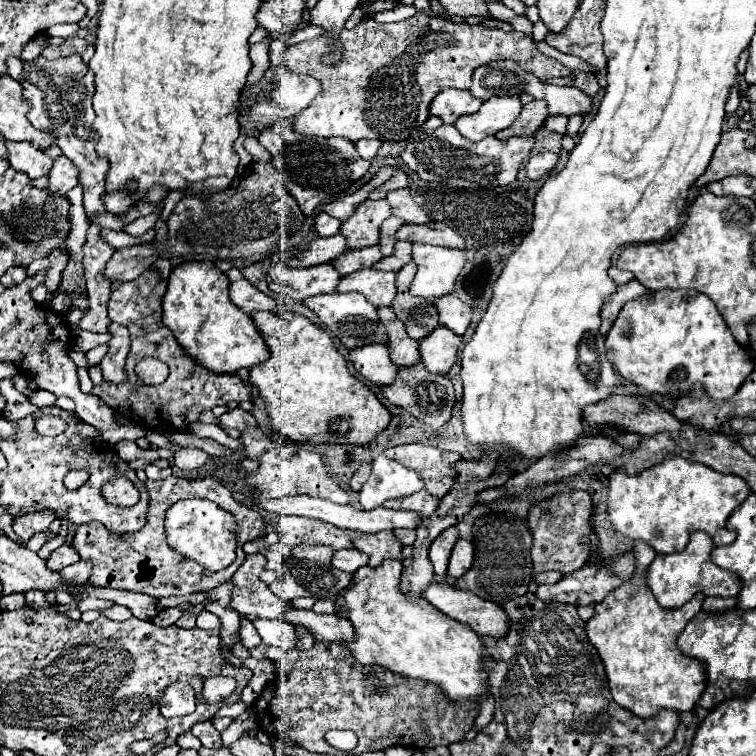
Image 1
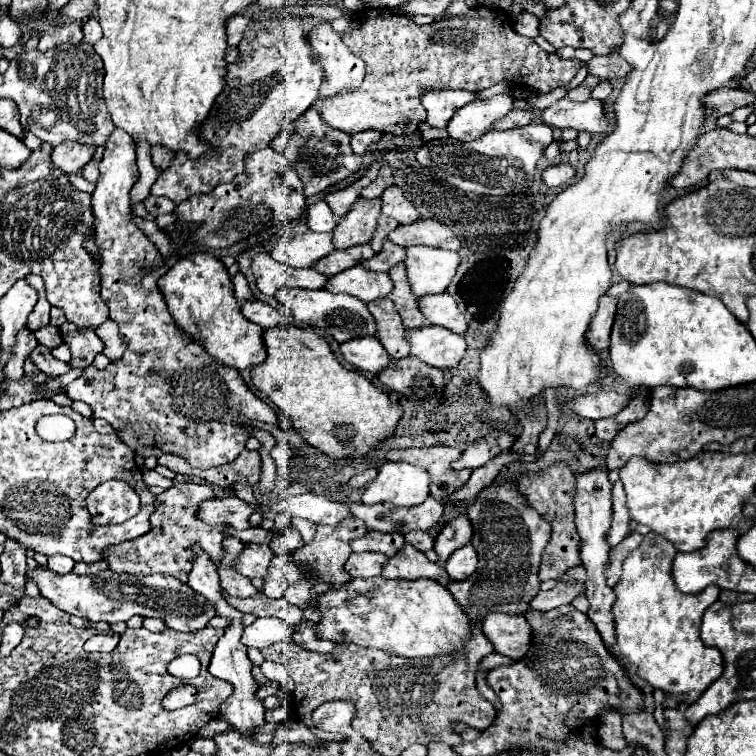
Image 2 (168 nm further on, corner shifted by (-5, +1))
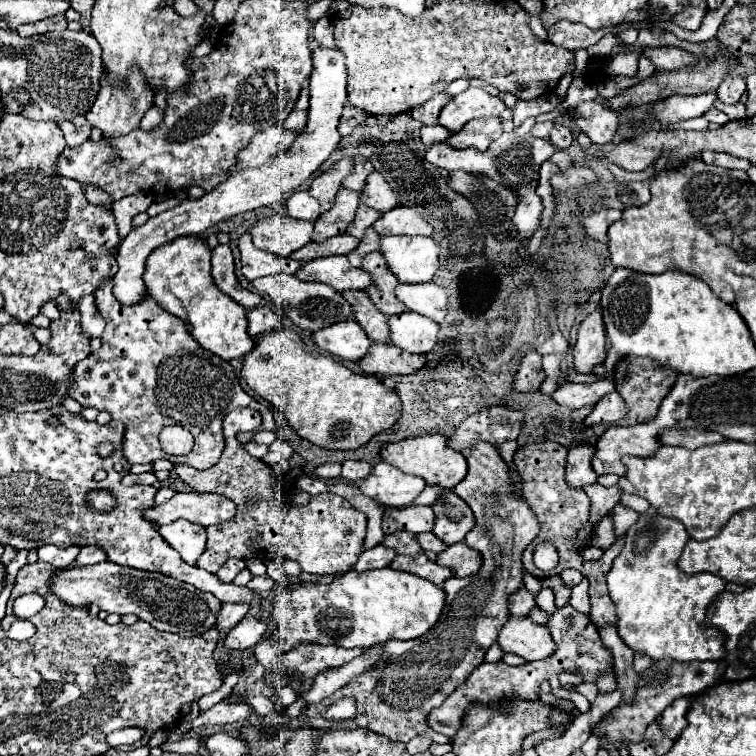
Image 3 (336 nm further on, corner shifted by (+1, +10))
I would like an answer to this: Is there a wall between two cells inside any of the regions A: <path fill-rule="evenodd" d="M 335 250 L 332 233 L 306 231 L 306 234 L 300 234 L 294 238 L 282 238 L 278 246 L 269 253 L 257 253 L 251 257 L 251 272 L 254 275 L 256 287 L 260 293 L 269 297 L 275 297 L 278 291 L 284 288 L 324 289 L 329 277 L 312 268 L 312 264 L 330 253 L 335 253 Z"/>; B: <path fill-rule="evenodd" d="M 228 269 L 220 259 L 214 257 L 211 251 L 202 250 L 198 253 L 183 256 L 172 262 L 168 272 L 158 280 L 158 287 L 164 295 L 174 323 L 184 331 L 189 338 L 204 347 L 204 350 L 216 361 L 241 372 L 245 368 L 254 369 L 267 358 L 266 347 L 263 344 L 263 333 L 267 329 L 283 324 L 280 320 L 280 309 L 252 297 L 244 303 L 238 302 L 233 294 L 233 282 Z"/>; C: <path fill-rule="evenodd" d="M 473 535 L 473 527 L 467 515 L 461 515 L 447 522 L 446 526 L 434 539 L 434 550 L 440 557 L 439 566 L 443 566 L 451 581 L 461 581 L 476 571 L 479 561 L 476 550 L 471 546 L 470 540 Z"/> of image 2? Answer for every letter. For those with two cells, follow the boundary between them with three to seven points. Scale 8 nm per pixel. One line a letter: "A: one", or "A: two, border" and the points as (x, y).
A: two, border (269, 252), (275, 259), (287, 265), (311, 267)
B: two, border (241, 303), (241, 313), (264, 331)
C: two, border (469, 543), (459, 547), (443, 565)

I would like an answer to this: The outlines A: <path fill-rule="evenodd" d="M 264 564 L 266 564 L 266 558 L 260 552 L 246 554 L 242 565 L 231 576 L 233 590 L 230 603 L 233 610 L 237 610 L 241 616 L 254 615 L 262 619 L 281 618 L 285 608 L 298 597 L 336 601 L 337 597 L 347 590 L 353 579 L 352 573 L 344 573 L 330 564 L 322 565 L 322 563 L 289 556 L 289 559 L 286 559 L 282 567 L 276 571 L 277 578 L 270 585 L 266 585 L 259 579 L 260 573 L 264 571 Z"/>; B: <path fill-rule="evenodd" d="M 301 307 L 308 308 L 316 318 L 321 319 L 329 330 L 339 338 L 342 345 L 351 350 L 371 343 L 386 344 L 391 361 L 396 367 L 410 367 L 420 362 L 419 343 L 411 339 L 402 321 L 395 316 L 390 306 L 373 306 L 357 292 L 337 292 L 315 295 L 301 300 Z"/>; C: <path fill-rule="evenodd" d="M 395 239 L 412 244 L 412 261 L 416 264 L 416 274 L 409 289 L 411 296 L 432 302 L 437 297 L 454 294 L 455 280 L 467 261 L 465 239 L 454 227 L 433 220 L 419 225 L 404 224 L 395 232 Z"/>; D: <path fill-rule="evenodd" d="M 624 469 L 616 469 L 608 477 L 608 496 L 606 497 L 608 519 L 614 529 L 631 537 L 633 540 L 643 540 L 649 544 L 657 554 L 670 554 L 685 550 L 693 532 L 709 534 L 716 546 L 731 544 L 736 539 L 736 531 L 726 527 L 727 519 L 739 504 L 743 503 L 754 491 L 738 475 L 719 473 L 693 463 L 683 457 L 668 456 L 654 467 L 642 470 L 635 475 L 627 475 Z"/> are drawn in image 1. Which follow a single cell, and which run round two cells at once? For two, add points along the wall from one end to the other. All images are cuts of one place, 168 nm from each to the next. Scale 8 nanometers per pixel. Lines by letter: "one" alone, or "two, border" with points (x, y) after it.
A: two, border (268, 585), (268, 588), (273, 593), (289, 603)
B: two, border (376, 306), (378, 318), (384, 326), (387, 337), (386, 343)
C: two, border (412, 244), (427, 243), (463, 250)
D: one

